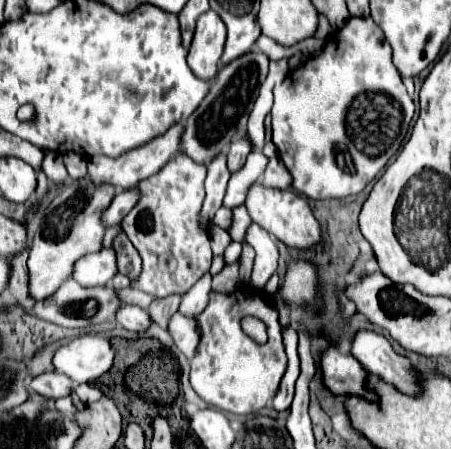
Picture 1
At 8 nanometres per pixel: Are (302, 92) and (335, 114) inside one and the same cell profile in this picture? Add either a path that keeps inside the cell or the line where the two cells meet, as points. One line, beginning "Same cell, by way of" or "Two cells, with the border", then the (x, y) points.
Same cell, by way of (318, 106)

